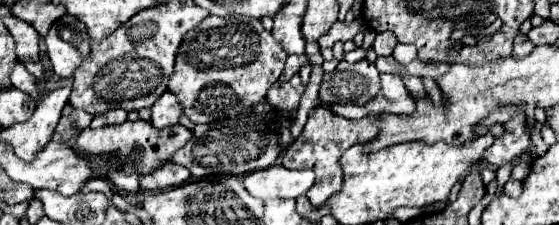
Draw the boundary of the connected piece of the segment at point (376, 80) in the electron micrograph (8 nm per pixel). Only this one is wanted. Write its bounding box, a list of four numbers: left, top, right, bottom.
[320,62,380,106]

